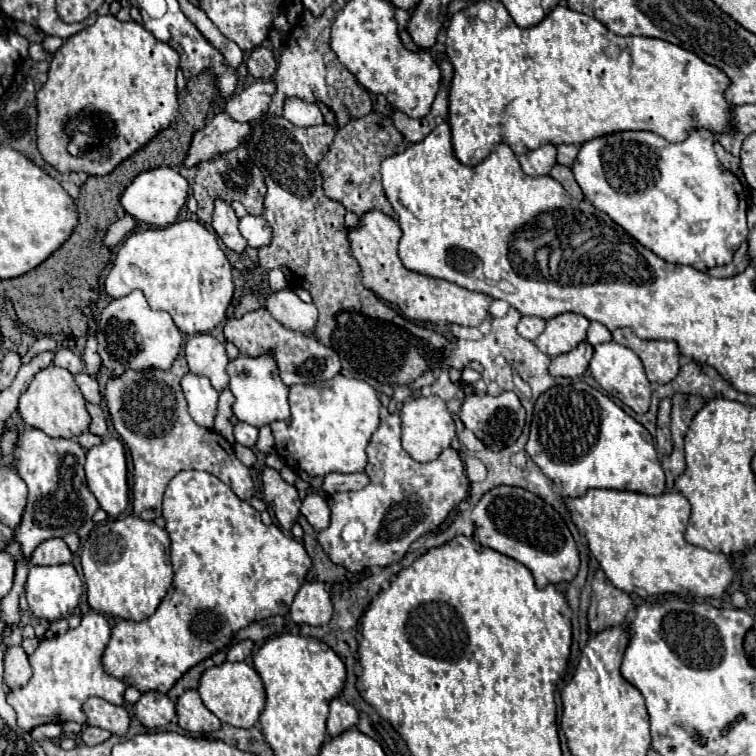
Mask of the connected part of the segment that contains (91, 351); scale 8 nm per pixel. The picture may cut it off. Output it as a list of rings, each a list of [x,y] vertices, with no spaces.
[[[92,334],[86,342],[86,350],[84,350],[84,370],[90,374],[90,376],[96,376],[98,370],[100,370],[100,356],[96,352],[96,334]]]

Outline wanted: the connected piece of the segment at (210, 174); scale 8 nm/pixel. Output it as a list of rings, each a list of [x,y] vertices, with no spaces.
[[[242,140],[242,144],[230,152],[220,154],[218,158],[206,160],[198,164],[196,176],[194,176],[194,184],[192,184],[192,194],[198,200],[198,218],[202,224],[210,224],[212,222],[212,210],[214,210],[214,202],[216,198],[226,200],[226,202],[242,202],[248,210],[248,214],[260,216],[264,210],[264,196],[266,196],[266,188],[264,188],[264,174],[258,166],[254,166],[252,162],[246,160],[248,158],[248,150],[246,150],[246,140]]]

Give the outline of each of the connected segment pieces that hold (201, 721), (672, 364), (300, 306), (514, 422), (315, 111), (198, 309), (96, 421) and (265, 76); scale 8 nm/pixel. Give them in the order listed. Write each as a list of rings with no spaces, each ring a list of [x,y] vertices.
[[[186,690],[176,704],[176,712],[178,712],[178,724],[180,728],[184,728],[186,732],[200,732],[200,734],[208,734],[214,730],[220,730],[220,720],[204,706],[204,702],[200,700],[200,694],[196,690]]]
[[[620,328],[612,332],[614,342],[636,352],[646,368],[648,380],[652,384],[668,384],[676,378],[680,370],[680,350],[676,342],[668,340],[640,340],[630,328]]]
[[[290,288],[266,296],[266,308],[286,328],[296,332],[310,332],[316,326],[318,310],[312,302],[302,302]]]
[[[502,392],[498,396],[472,394],[462,402],[460,420],[470,432],[474,432],[474,436],[478,436],[486,444],[486,448],[502,450],[518,440],[524,426],[524,408],[514,392]]]
[[[288,100],[284,106],[284,118],[288,118],[292,124],[308,128],[308,126],[318,126],[324,122],[322,112],[316,104],[308,104],[304,100]]]
[[[194,220],[174,222],[164,228],[134,232],[120,246],[120,250],[114,258],[114,266],[104,280],[104,292],[110,298],[122,298],[122,296],[130,294],[132,290],[142,290],[152,310],[168,312],[180,332],[202,334],[202,332],[210,332],[226,316],[226,308],[234,294],[232,266],[230,266],[226,254],[222,252],[216,236],[212,232],[208,232],[200,222],[194,222]]]
[[[86,404],[90,416],[92,416],[92,424],[90,424],[90,432],[104,438],[108,434],[108,422],[106,422],[106,412],[102,406],[98,404]]]
[[[264,46],[252,50],[252,54],[250,54],[248,60],[246,60],[246,66],[248,66],[248,72],[250,72],[256,80],[270,80],[270,78],[276,74],[274,54],[272,54],[272,50],[268,50],[268,48],[264,48]]]

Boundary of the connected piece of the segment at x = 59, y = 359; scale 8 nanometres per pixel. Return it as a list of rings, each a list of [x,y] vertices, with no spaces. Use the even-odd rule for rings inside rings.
[[[60,348],[60,350],[56,352],[54,364],[70,370],[72,374],[80,374],[80,372],[82,372],[82,358],[80,358],[78,354],[74,354],[72,350],[68,350],[68,348]]]

